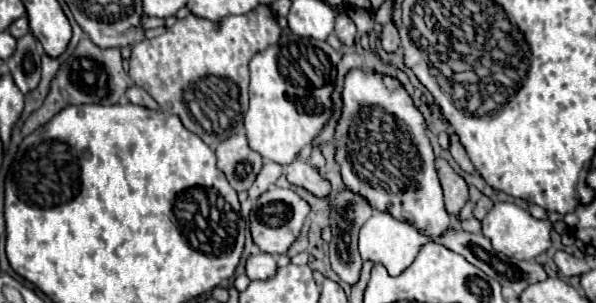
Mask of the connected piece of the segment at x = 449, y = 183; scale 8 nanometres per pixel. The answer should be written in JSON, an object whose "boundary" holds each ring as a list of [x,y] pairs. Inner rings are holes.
{"boundary":[[[437,159],[435,161],[435,169],[439,173],[441,179],[441,187],[443,187],[443,199],[445,199],[445,209],[449,215],[457,217],[461,207],[467,203],[469,199],[469,191],[467,191],[467,183],[461,175],[457,175],[449,163],[445,159]]]}

